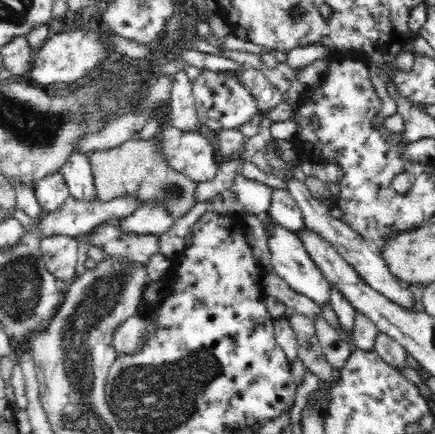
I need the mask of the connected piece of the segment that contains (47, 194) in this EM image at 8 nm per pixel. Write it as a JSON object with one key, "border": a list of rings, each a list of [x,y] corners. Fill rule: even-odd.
{"border":[[[62,171],[49,174],[34,186],[36,200],[44,212],[57,211],[69,197],[69,188]]]}

